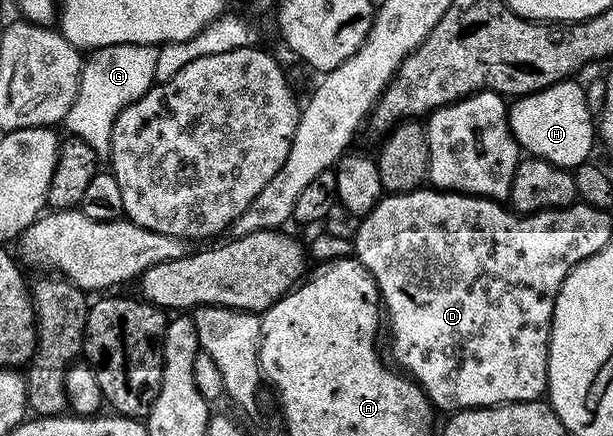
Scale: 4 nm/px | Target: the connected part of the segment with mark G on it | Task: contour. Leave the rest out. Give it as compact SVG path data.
M108 45L93 51L81 67L78 96L64 121L68 132L85 140L98 156L107 155L112 143L114 120L124 107L138 101L155 83L158 54L157 47L148 45Z

